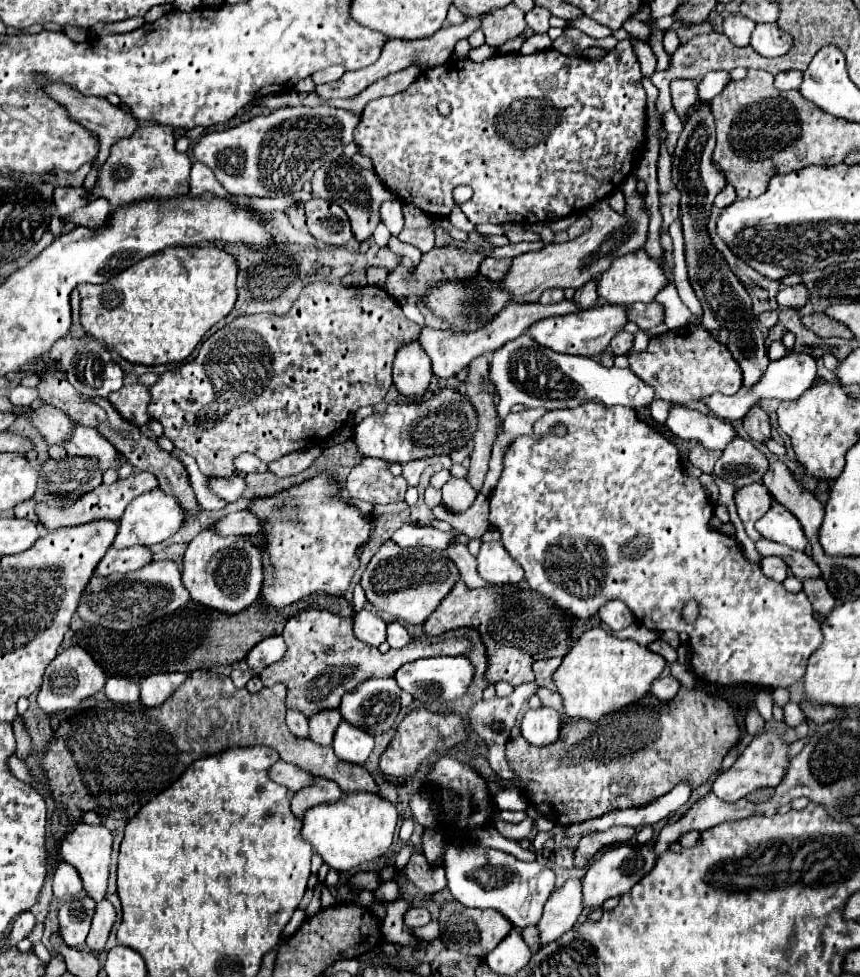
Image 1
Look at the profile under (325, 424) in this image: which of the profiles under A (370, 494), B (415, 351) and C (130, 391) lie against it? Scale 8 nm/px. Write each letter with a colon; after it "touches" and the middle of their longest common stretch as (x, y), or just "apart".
A: apart
B: touches (394, 358)
C: touches (149, 403)

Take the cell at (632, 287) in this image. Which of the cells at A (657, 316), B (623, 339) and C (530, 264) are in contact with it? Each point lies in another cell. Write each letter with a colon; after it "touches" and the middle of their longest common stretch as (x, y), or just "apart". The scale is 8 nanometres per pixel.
A: touches (639, 301)
B: apart
C: touches (619, 257)

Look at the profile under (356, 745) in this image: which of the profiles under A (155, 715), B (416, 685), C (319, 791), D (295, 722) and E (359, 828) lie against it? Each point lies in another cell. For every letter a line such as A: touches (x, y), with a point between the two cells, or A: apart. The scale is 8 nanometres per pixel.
A: touches (344, 759)
B: apart
C: apart
D: apart
E: apart

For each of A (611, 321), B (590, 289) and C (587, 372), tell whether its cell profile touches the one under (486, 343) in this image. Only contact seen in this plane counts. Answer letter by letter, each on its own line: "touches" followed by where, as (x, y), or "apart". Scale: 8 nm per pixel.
A: touches (552, 315)
B: touches (577, 303)
C: touches (507, 343)

